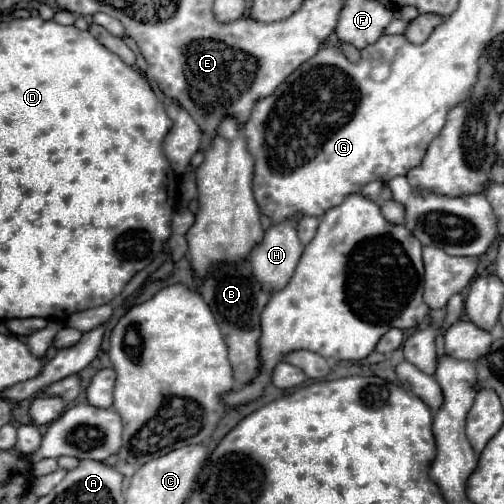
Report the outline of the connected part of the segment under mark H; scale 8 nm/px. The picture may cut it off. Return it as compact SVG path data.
M289 219L273 223L251 249L251 267L257 281L263 283L267 291L283 289L293 277L301 253L303 245L293 223Z

